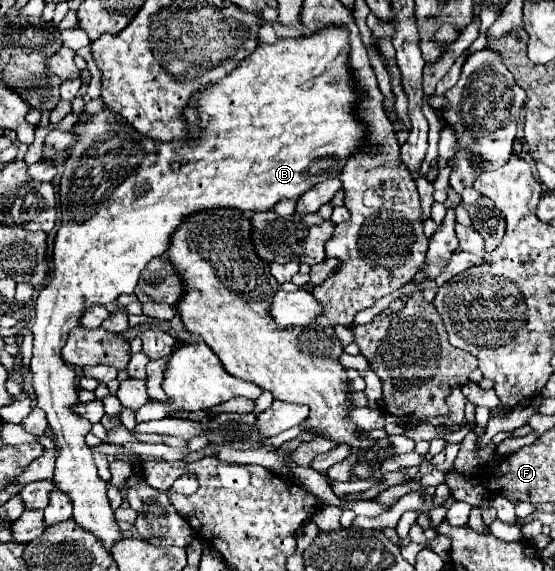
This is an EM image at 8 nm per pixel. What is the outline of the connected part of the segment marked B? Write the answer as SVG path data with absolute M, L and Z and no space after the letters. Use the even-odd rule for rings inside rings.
M325 27L319 33L311 35L311 37L299 37L299 39L281 39L275 41L271 45L261 43L257 45L257 49L245 57L239 67L235 67L227 77L219 79L217 83L207 85L205 89L201 89L195 97L191 97L187 109L183 111L183 117L187 119L189 125L189 135L193 135L193 143L161 143L161 141L153 141L147 137L141 137L141 133L137 133L137 129L131 129L131 125L121 123L113 111L109 111L109 107L105 107L101 113L97 115L89 115L83 123L75 125L71 129L71 133L75 135L73 145L67 149L67 159L65 159L65 171L61 177L61 213L63 213L63 221L61 227L57 231L57 239L55 239L55 249L53 249L53 263L55 263L55 271L51 281L39 291L37 299L35 299L35 325L31 327L33 333L33 359L31 359L31 373L33 373L33 387L35 387L35 395L37 395L37 407L43 409L47 413L47 421L49 421L49 429L55 435L55 441L59 443L59 457L55 463L55 485L67 493L73 501L73 519L77 525L81 525L83 529L91 531L95 537L99 537L105 545L105 549L111 549L113 543L121 537L121 529L113 517L109 499L107 499L107 483L103 483L103 479L97 475L97 467L93 463L91 457L91 449L85 445L85 435L91 431L91 423L87 419L81 419L77 415L73 415L71 405L79 403L77 399L77 387L75 387L75 371L63 361L61 357L61 349L67 343L67 335L69 331L79 323L79 317L83 315L85 309L89 309L91 305L107 305L113 303L121 293L133 293L139 273L145 269L145 265L163 255L169 249L169 241L171 241L171 233L175 233L175 227L179 227L191 213L199 213L199 211L211 211L211 209L239 209L239 211L269 211L273 209L273 205L279 199L297 199L301 193L305 193L309 187L331 179L331 177L339 177L343 165L347 163L347 159L351 157L351 153L359 151L365 145L365 127L361 121L357 121L355 113L353 113L353 105L359 101L357 93L355 93L355 85L353 85L353 77L349 73L347 67L347 55L349 55L349 31L345 27ZM189 109L195 109L195 119L189 119Z

